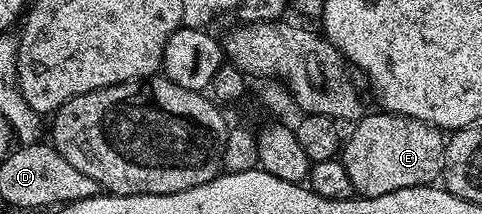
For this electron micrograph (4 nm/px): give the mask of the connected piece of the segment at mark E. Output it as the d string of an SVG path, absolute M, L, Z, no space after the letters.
M366 113L352 127L353 135L344 139L343 149L339 154L342 164L347 168L347 176L351 176L354 191L360 197L374 198L387 196L387 192L399 192L399 188L415 188L436 183L445 168L446 135L423 120L415 120L402 114L376 113Z

